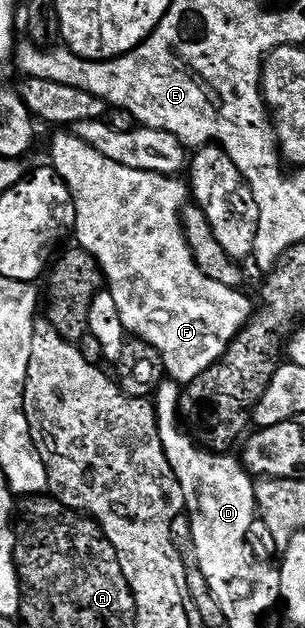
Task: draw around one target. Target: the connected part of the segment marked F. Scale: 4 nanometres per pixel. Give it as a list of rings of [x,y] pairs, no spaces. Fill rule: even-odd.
[[[57,130],[54,132],[57,133],[54,134],[53,141],[49,144],[49,156],[53,159],[50,160],[52,168],[63,178],[63,182],[67,182],[73,195],[76,243],[83,250],[87,250],[87,254],[91,254],[95,258],[95,262],[99,262],[107,291],[111,294],[111,298],[115,298],[115,307],[119,310],[119,318],[123,322],[126,333],[130,337],[144,341],[145,344],[155,346],[155,350],[159,350],[168,379],[175,380],[182,386],[190,384],[195,378],[199,378],[199,374],[203,374],[203,370],[210,368],[229,349],[233,339],[245,329],[246,324],[249,323],[249,317],[255,311],[254,301],[252,304],[244,296],[244,291],[231,286],[223,286],[223,282],[214,282],[211,278],[207,278],[207,274],[203,274],[203,270],[199,270],[199,266],[191,254],[191,246],[185,237],[185,227],[181,225],[181,213],[184,212],[185,205],[191,200],[191,188],[186,181],[184,184],[177,176],[164,176],[158,172],[131,170],[131,166],[119,166],[119,162],[111,162],[111,158],[99,154],[99,150],[95,150],[86,140],[79,138],[76,131]]]

